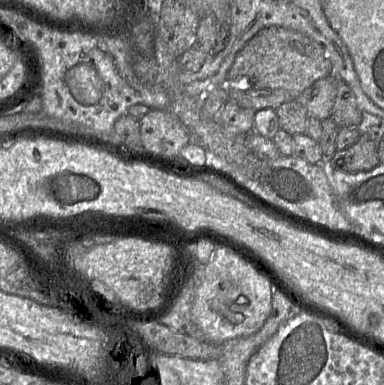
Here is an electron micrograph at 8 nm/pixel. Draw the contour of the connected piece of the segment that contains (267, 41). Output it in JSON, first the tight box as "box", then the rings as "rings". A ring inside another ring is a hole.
{"box":[227,26,333,98],"rings":[[[281,26],[260,30],[237,53],[227,79],[244,81],[254,88],[284,89],[298,98],[309,86],[333,75],[333,66],[323,46],[307,35]]]}

